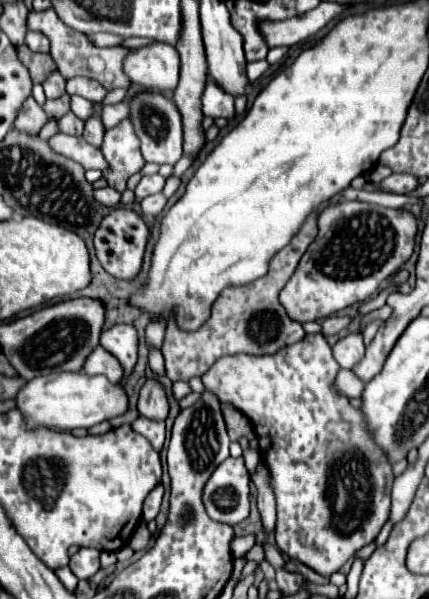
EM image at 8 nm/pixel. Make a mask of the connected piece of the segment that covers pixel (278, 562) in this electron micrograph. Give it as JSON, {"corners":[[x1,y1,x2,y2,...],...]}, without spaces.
{"corners":[[264,541,264,557,266,557,266,561,268,561,276,571,284,569,284,557,282,557,282,553,280,553,272,543,268,543,268,541]]}

